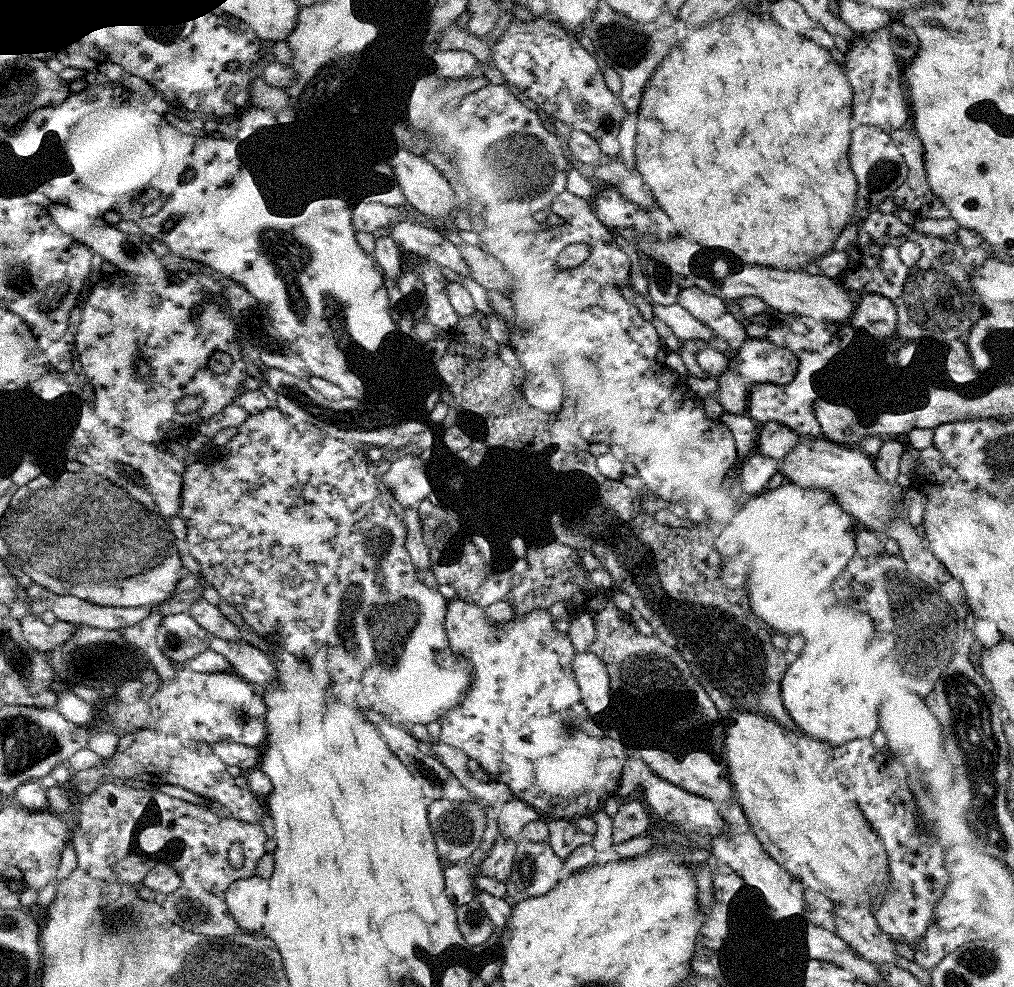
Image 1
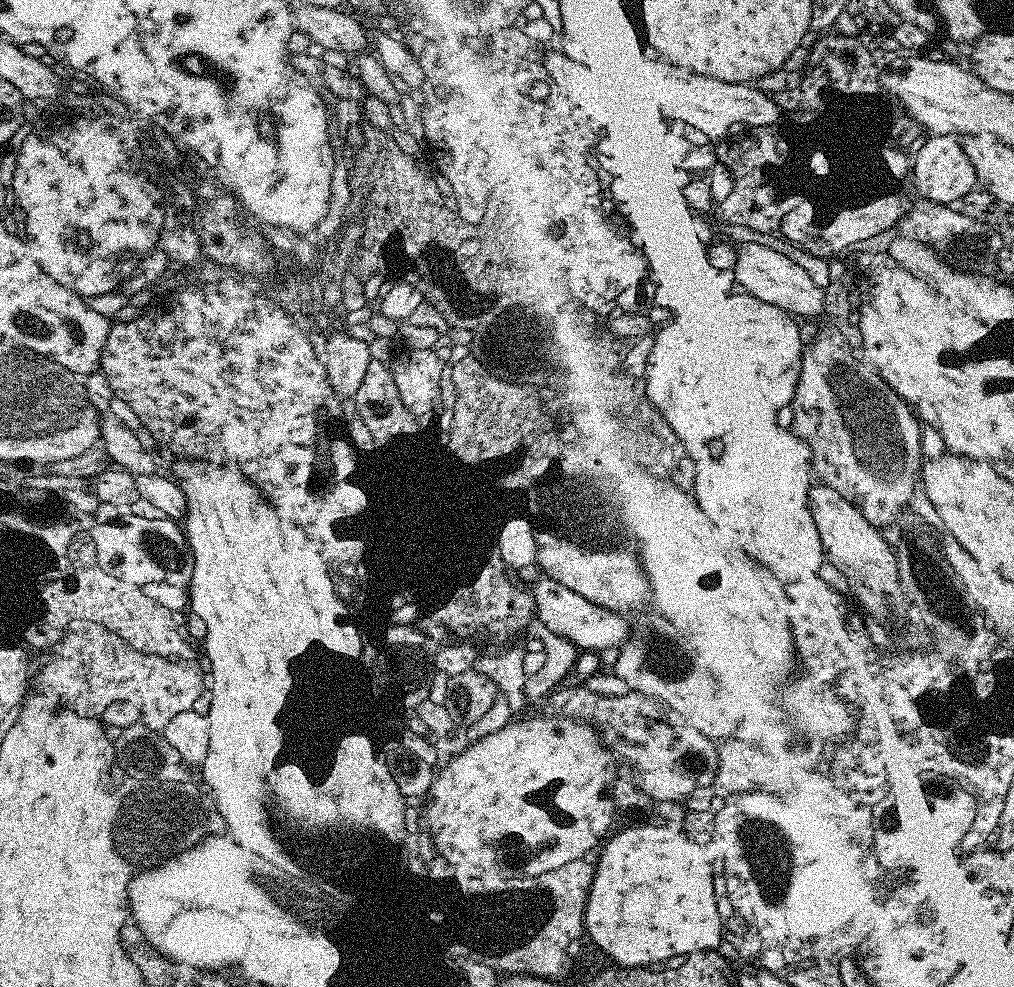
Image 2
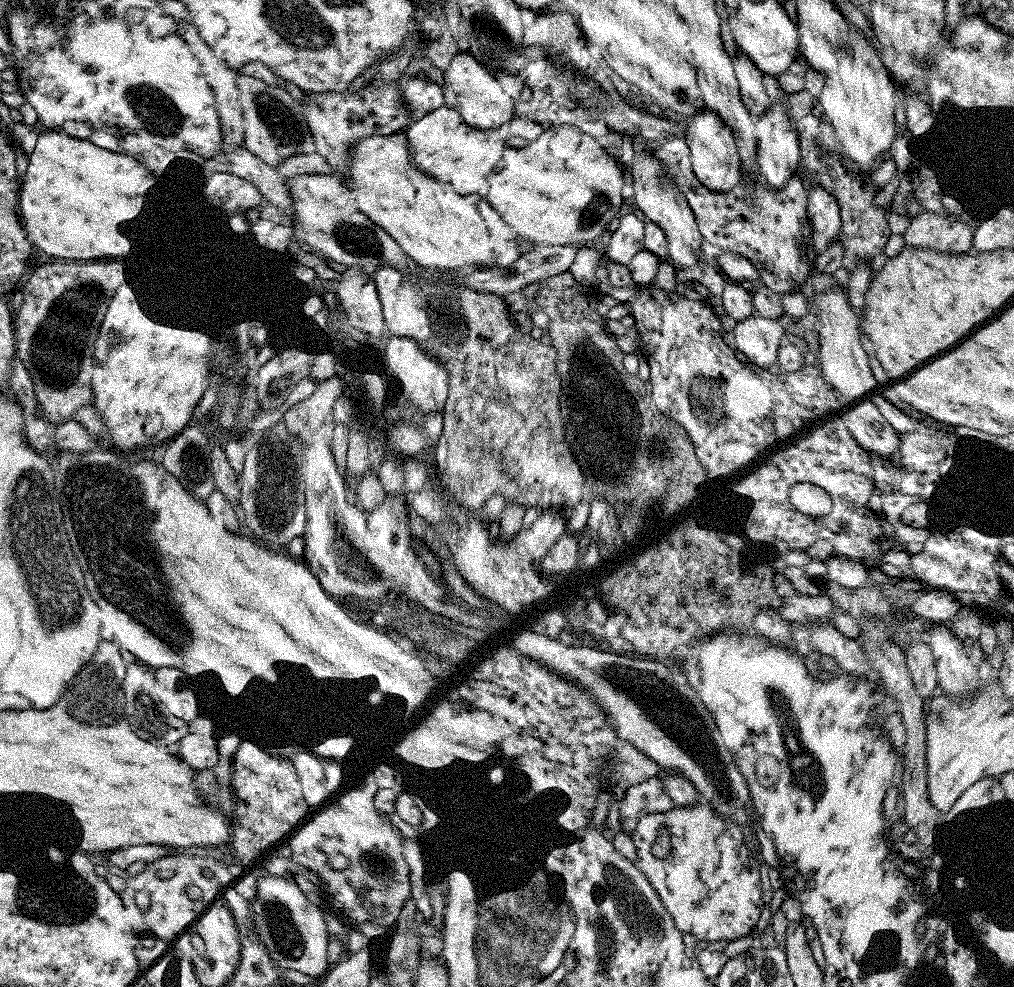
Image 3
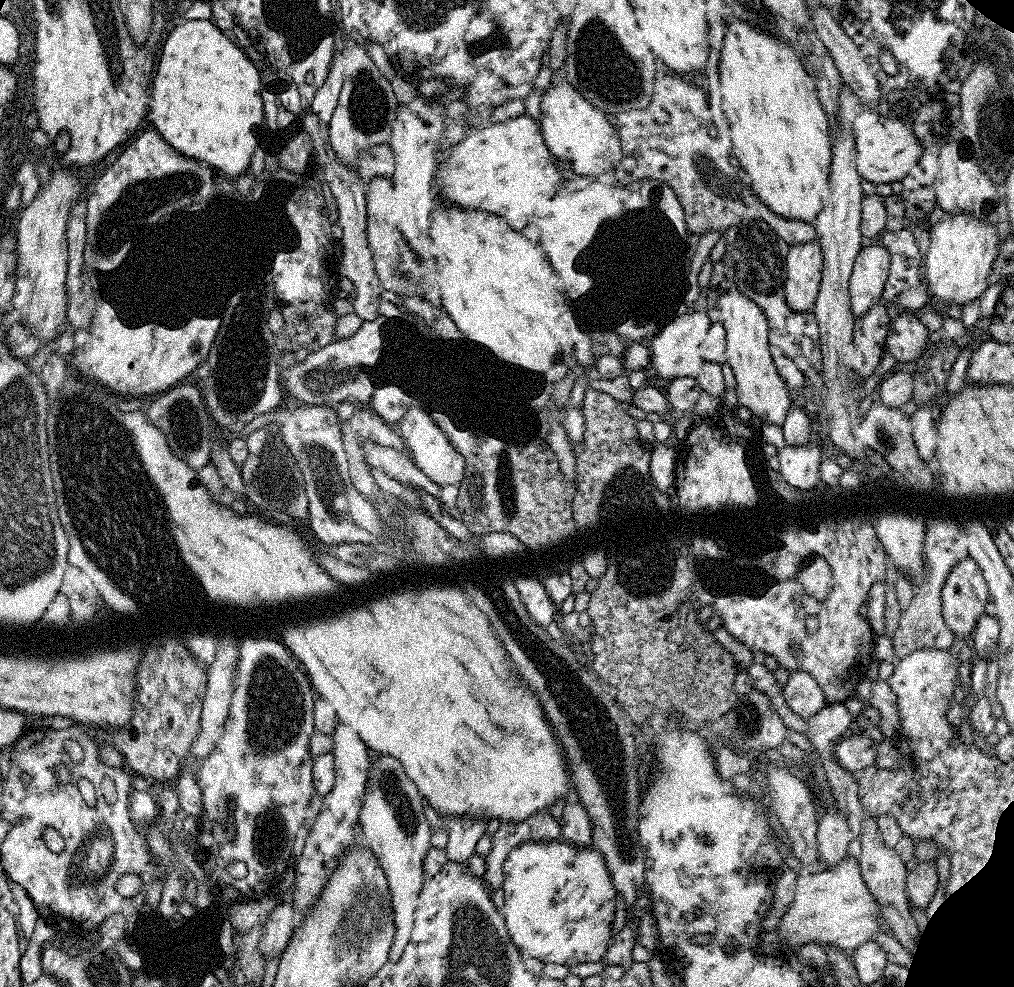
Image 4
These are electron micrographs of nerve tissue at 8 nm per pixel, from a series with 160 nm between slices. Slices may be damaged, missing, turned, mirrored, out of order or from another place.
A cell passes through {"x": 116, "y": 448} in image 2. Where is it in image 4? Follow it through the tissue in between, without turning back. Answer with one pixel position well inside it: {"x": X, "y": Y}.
{"x": 392, "y": 816}

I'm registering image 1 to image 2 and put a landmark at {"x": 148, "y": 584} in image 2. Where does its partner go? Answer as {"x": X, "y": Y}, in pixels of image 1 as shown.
{"x": 196, "y": 739}

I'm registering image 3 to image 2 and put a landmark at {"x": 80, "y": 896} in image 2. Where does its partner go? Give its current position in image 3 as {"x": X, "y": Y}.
{"x": 5, "y": 737}

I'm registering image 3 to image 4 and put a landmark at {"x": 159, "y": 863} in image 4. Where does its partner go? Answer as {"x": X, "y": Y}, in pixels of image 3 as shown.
{"x": 287, "y": 939}

